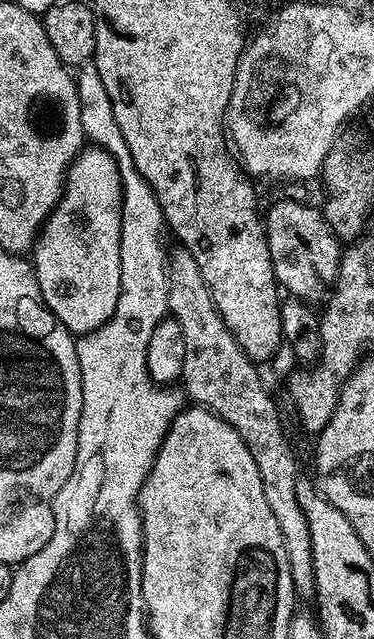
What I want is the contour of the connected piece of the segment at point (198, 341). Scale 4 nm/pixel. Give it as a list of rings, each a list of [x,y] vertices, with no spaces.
[[[175,247],[168,253],[165,304],[169,316],[176,318],[184,331],[184,367],[180,381],[186,384],[185,396],[224,419],[237,431],[240,439],[244,439],[244,447],[248,447],[256,463],[256,471],[260,471],[264,499],[268,499],[268,507],[272,507],[272,515],[276,515],[276,523],[280,523],[280,535],[284,539],[295,594],[299,598],[313,598],[316,575],[312,535],[308,531],[308,519],[300,507],[300,499],[296,497],[300,470],[294,463],[290,441],[282,430],[274,401],[258,374],[259,366],[243,351],[232,331],[228,331],[210,289],[204,283],[204,275],[200,275],[196,259],[192,259],[190,252],[181,247]]]

